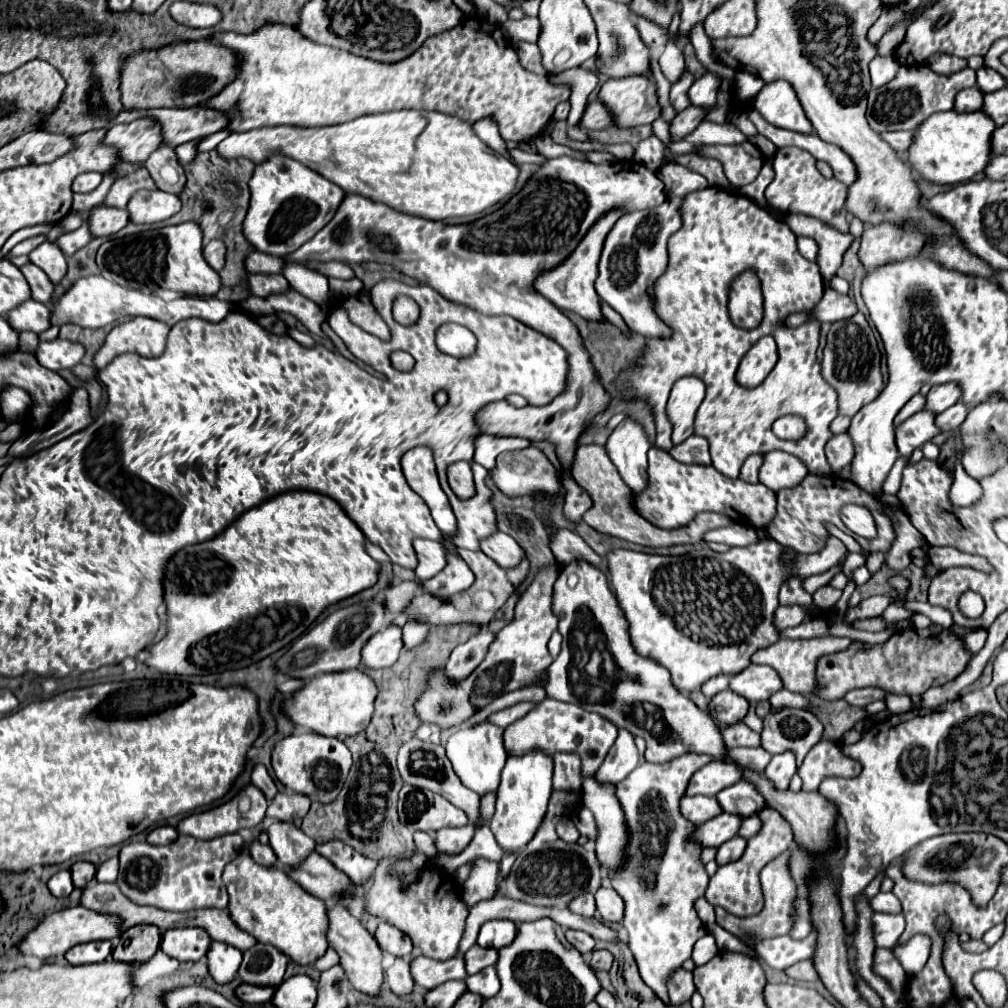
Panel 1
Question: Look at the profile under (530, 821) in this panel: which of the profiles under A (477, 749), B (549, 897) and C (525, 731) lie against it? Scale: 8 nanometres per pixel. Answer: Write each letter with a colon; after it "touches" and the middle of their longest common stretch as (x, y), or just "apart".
A: touches (501, 771)
B: touches (540, 824)
C: touches (529, 749)

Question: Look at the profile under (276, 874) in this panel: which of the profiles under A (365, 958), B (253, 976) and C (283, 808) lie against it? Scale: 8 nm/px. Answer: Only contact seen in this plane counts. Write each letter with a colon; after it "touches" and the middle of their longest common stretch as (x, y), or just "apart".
A: touches (329, 926)
B: touches (275, 948)
C: apart

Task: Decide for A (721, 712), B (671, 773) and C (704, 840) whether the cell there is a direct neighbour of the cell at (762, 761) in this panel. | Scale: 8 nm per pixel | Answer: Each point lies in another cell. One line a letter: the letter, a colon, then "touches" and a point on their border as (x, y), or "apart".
A: apart
B: apart
C: apart

